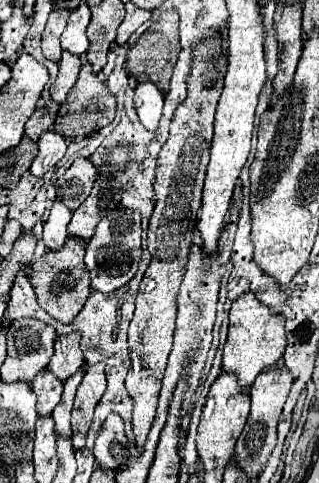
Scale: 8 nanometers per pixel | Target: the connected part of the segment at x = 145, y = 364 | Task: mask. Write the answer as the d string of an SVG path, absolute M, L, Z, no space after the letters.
M227 27L223 39L217 35L215 41L203 41L193 47L193 63L187 77L187 99L175 109L169 139L165 141L159 159L157 175L153 181L155 209L149 219L147 249L151 253L151 263L139 285L135 299L135 317L129 325L129 351L131 369L127 373L125 385L133 399L133 433L139 455L143 453L149 429L157 413L157 399L163 387L163 375L167 367L167 357L173 345L175 317L177 317L177 293L185 275L185 265L191 247L191 235L197 225L197 211L201 207L201 191L209 163L209 149L213 141L213 117L215 107L223 91L223 79L227 73Z

